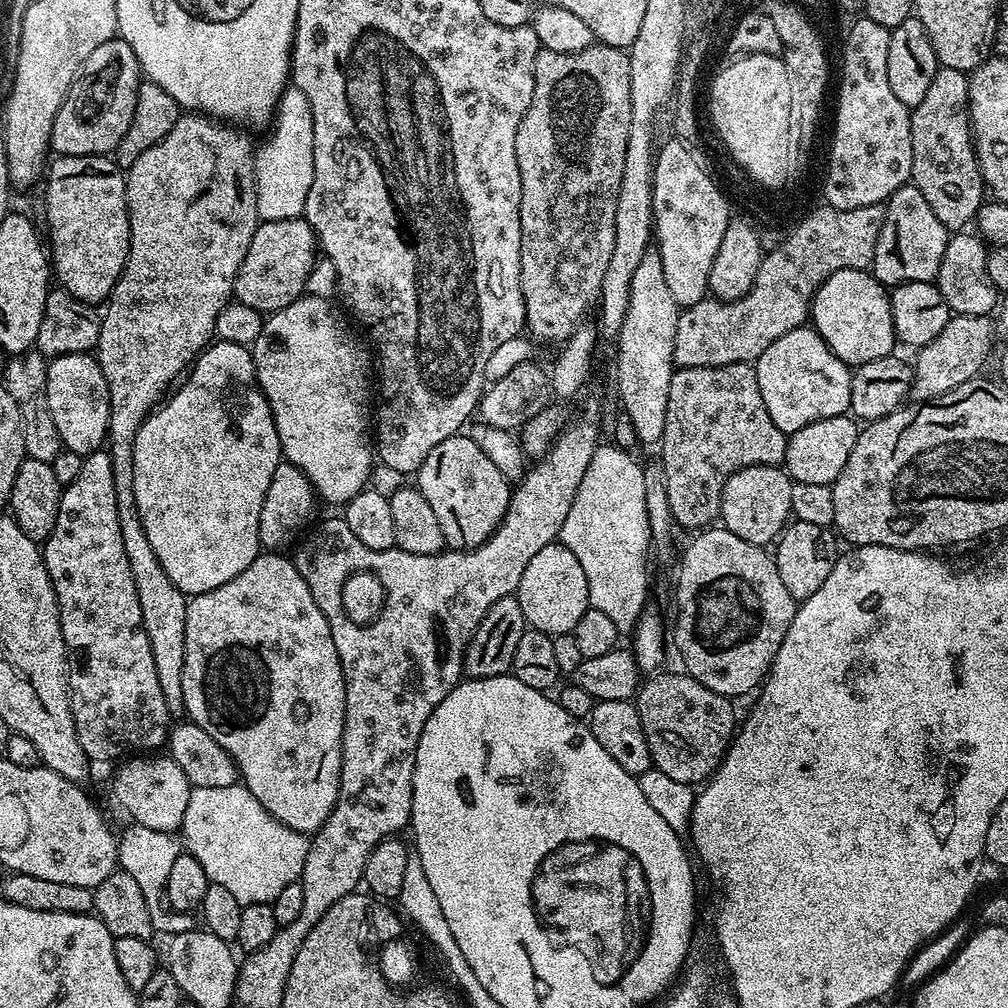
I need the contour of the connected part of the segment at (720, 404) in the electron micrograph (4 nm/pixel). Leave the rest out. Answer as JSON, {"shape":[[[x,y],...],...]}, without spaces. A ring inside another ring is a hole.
{"shape":[[[751,363],[747,364],[723,364],[713,368],[682,368],[677,367],[670,378],[670,398],[666,402],[666,426],[664,427],[664,438],[659,445],[658,459],[666,472],[666,495],[669,498],[669,510],[673,521],[684,528],[691,530],[703,530],[713,523],[720,515],[720,499],[722,490],[730,478],[738,470],[746,466],[762,466],[763,464],[779,465],[786,454],[788,436],[774,426],[774,418],[770,418],[770,413],[766,410],[766,402],[762,402],[762,390],[758,390],[758,378],[756,369]]]}

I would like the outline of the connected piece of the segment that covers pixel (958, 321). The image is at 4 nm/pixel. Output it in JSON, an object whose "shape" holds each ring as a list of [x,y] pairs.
{"shape":[[[949,315],[942,332],[915,353],[910,393],[913,401],[932,400],[981,375],[980,367],[987,362],[988,351],[992,348],[992,332],[994,336],[994,324],[990,321],[988,316]]]}

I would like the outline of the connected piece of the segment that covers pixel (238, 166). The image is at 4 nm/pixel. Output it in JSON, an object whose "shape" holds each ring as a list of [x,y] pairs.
{"shape":[[[184,114],[181,115],[180,120],[174,126],[174,130],[170,130],[170,134],[166,134],[161,138],[158,143],[154,146],[150,146],[150,150],[146,150],[146,154],[141,154],[138,158],[138,162],[134,162],[126,170],[126,179],[124,185],[126,186],[126,202],[128,203],[128,217],[130,218],[130,250],[128,251],[128,257],[126,258],[126,266],[122,270],[122,274],[118,278],[118,282],[114,286],[114,290],[108,295],[106,301],[106,307],[108,309],[102,312],[100,316],[100,337],[96,343],[94,349],[94,355],[97,362],[102,366],[102,374],[106,378],[106,386],[108,387],[108,393],[110,394],[110,418],[108,419],[108,438],[106,441],[106,450],[112,456],[112,465],[114,466],[114,498],[118,502],[118,526],[122,530],[122,550],[126,550],[126,562],[130,562],[130,574],[134,574],[134,590],[138,590],[138,606],[142,606],[142,622],[144,623],[144,629],[146,630],[146,638],[150,638],[150,654],[154,654],[154,670],[158,673],[158,682],[162,685],[162,698],[166,698],[166,706],[168,707],[168,713],[171,717],[178,718],[185,713],[184,711],[184,698],[182,696],[182,666],[186,662],[186,610],[188,609],[189,597],[184,595],[182,590],[178,590],[178,586],[174,586],[174,582],[170,582],[169,576],[166,574],[166,570],[162,570],[162,562],[158,562],[158,554],[154,554],[154,546],[150,546],[150,538],[146,538],[146,530],[142,526],[142,518],[138,514],[138,502],[134,498],[134,438],[138,434],[138,430],[142,426],[142,422],[146,417],[153,412],[153,410],[173,391],[174,385],[187,373],[188,369],[192,367],[192,363],[196,361],[197,356],[208,347],[209,344],[213,343],[214,337],[216,336],[215,323],[218,322],[219,312],[226,307],[233,299],[232,291],[234,290],[234,282],[236,281],[236,275],[238,270],[242,266],[242,258],[246,258],[246,250],[250,250],[250,238],[254,238],[254,230],[256,225],[261,223],[260,215],[258,214],[258,206],[256,205],[256,158],[254,155],[254,143],[247,136],[245,129],[240,126],[233,126],[228,122],[221,122],[213,117],[205,116],[203,114]]]}

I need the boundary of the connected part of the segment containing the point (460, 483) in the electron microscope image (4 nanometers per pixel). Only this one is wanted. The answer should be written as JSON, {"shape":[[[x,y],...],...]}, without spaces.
{"shape":[[[457,434],[438,442],[418,473],[420,493],[430,502],[442,526],[444,543],[452,550],[476,548],[496,533],[512,497],[510,481],[490,462],[468,434]]]}

